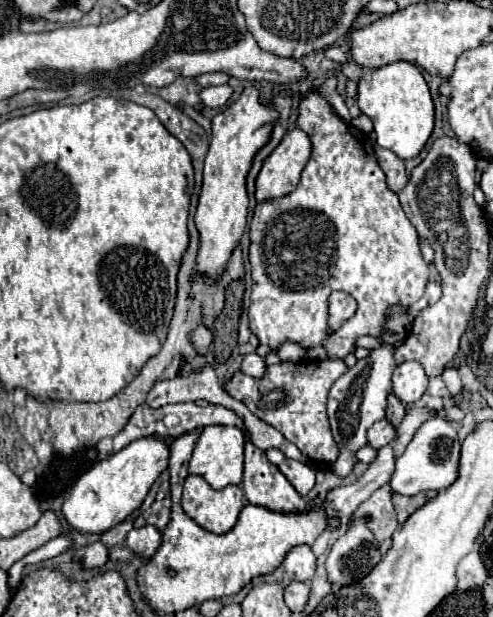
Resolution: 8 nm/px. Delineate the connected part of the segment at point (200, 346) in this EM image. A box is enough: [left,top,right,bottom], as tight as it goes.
[191,327,211,353]

